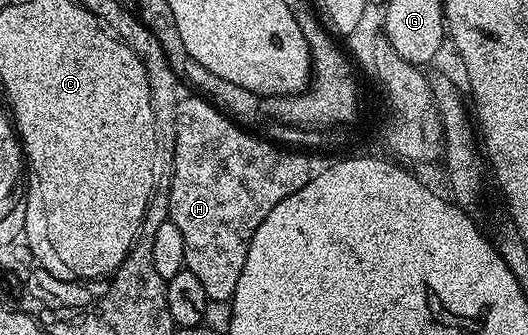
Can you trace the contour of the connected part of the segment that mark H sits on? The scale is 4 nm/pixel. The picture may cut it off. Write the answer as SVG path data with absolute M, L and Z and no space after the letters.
M186 94L179 100L174 111L176 126L176 146L174 147L174 166L169 169L170 215L168 219L180 230L184 238L185 271L196 274L196 278L204 285L207 301L230 300L236 290L236 282L240 282L240 274L244 270L244 262L248 258L248 246L264 218L272 214L272 206L284 202L288 194L296 194L296 190L304 190L312 178L324 174L328 160L311 154L306 150L291 150L279 146L269 139L261 140L253 136L241 124L235 124L223 112L213 108L209 100L197 95Z

